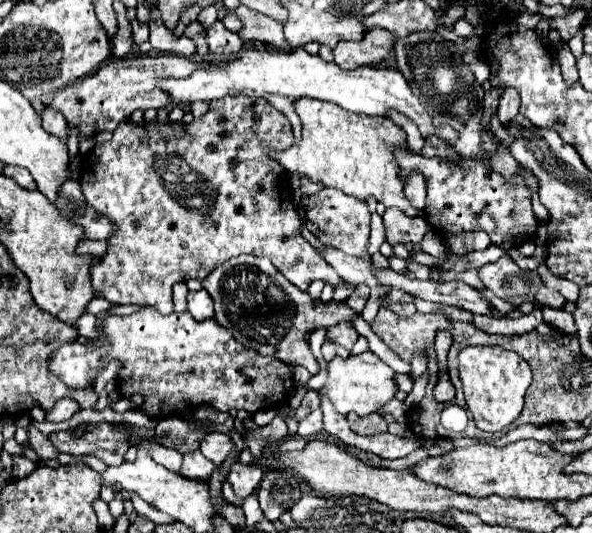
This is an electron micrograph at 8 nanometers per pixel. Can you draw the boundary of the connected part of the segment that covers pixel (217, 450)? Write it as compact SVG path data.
M209 432L199 442L199 450L213 464L221 464L233 452L233 444L231 444L231 438L229 436L225 436L221 432Z

